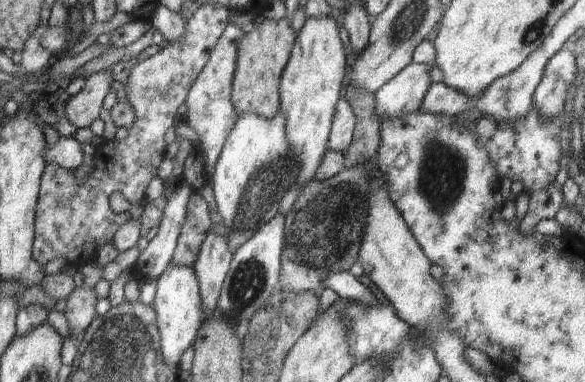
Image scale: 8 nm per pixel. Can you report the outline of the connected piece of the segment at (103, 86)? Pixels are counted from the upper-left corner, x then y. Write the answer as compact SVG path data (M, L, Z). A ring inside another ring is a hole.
M116 70L99 71L87 78L83 90L70 98L65 106L67 120L77 128L89 127L99 118L103 101L112 91L111 84L116 78Z

